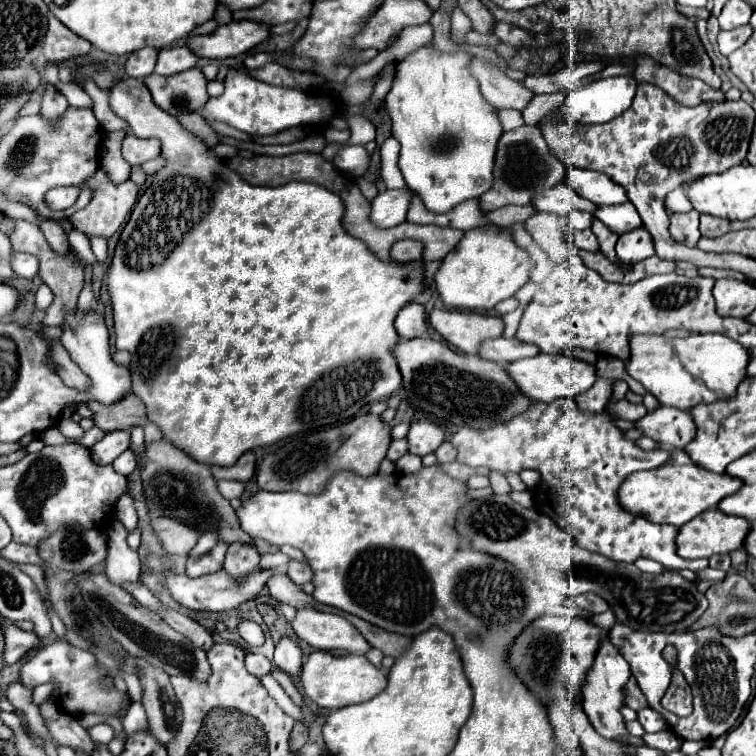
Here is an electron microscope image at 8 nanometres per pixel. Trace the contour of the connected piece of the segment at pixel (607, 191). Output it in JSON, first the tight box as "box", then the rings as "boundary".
{"box":[566,169,628,205],"boundary":[[[568,169],[566,183],[580,197],[596,205],[614,205],[628,201],[624,189],[620,189],[620,185],[614,185],[614,181],[608,181],[604,173],[592,173],[586,169]]]}

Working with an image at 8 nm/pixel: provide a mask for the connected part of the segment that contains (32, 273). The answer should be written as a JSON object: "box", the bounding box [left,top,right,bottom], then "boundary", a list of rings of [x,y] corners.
{"box":[12,253,38,279],"boundary":[[[12,253],[12,271],[16,277],[26,277],[26,279],[32,279],[36,277],[36,271],[38,271],[38,261],[32,257],[32,255],[26,255],[26,253]]]}

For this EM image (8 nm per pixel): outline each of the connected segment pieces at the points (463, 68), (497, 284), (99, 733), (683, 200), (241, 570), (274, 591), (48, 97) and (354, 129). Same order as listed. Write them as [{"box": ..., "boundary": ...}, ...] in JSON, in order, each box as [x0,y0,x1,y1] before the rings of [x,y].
[{"box":[386,45,502,213],"boundary":[[[426,45],[398,61],[396,79],[386,95],[386,107],[392,117],[392,135],[400,141],[400,171],[408,187],[432,213],[448,213],[462,201],[478,199],[494,181],[492,167],[502,127],[494,107],[490,107],[480,95],[480,87],[468,67],[470,59],[472,55],[468,53],[436,53],[430,45]]]},{"box":[434,227,530,311],"boundary":[[[478,227],[466,231],[456,249],[444,257],[434,281],[446,307],[488,311],[528,283],[530,269],[528,251],[518,247],[510,233],[502,233],[502,227]]]},{"box":[88,723,114,743],"boundary":[[[100,723],[100,725],[94,725],[94,727],[90,727],[88,729],[88,735],[90,735],[90,739],[94,741],[94,743],[110,743],[112,741],[112,737],[114,737],[114,729],[110,727],[110,725],[104,725],[104,723]]]},{"box":[666,189,692,213],"boundary":[[[674,189],[666,195],[666,205],[674,211],[674,213],[680,213],[680,211],[690,211],[692,209],[692,203],[688,199],[688,195],[684,193],[684,189]]]},{"box":[222,545,260,581],"boundary":[[[228,545],[222,569],[236,581],[244,581],[246,575],[258,567],[258,563],[260,555],[254,545]]]},{"box":[266,573,314,609],"boundary":[[[274,573],[266,585],[270,589],[270,595],[274,599],[278,599],[280,603],[288,603],[296,609],[314,607],[314,599],[310,595],[306,595],[296,583],[292,583],[286,573]]]},{"box":[40,87,68,123],"boundary":[[[54,87],[48,89],[48,93],[44,93],[42,107],[40,107],[40,117],[44,117],[50,123],[56,123],[66,109],[68,109],[66,97],[62,93],[58,93]]]},{"box":[344,116,376,145],"boundary":[[[363,116],[350,118],[349,130],[351,131],[350,138],[344,145],[365,145],[376,137],[374,125]]]}]

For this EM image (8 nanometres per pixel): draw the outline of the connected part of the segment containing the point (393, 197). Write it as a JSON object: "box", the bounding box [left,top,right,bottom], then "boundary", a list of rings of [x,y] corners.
{"box":[370,191,410,229],"boundary":[[[384,191],[372,201],[370,219],[376,227],[388,229],[406,221],[406,209],[410,205],[408,191]]]}

